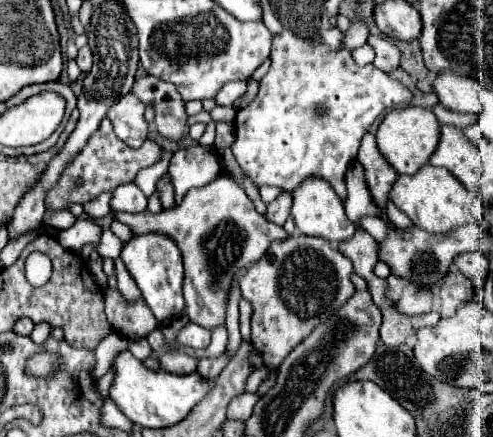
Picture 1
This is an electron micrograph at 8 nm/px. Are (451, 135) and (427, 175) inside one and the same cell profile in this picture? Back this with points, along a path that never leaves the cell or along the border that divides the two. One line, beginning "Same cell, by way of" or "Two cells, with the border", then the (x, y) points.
Two cells, with the border (428, 163), (432, 164), (432, 166), (435, 167), (447, 168), (468, 189), (468, 192)

